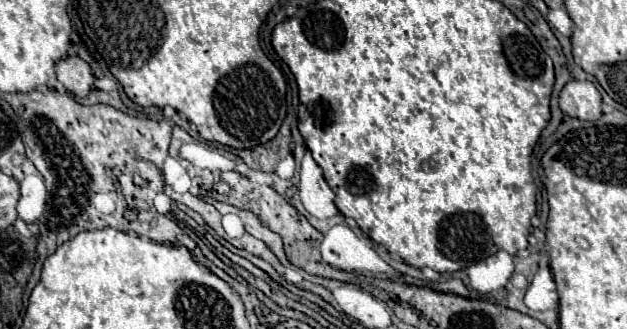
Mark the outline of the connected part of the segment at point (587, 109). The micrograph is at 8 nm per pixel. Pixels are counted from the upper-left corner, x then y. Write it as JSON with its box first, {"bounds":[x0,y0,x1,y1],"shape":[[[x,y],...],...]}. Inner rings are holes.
{"bounds":[559,81,601,121],"shape":[[[569,81],[561,95],[559,107],[563,113],[583,119],[583,121],[597,121],[601,117],[601,93],[591,81]]]}

